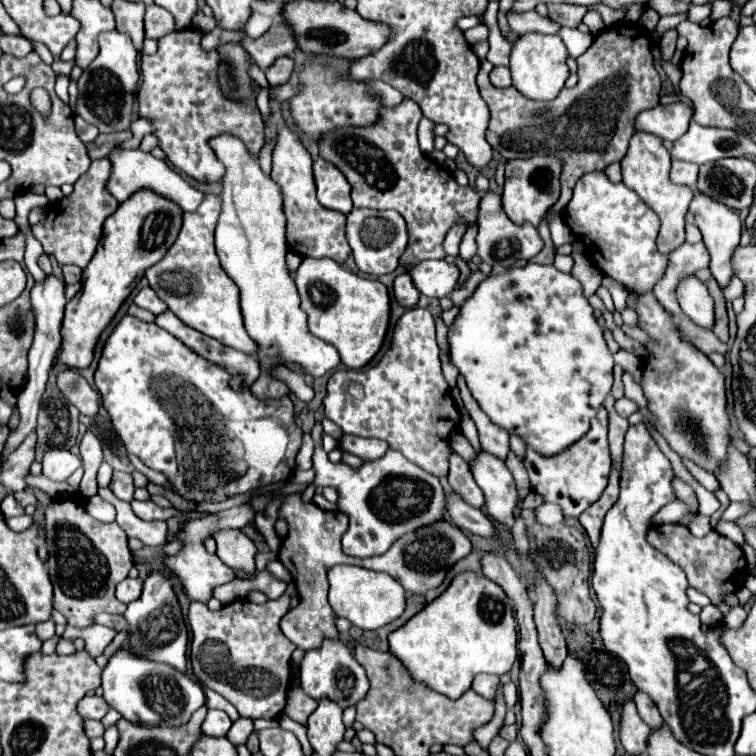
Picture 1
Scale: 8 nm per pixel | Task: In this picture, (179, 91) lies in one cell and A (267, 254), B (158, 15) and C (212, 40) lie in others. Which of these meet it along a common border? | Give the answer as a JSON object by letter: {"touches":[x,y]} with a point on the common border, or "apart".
{"A":{"touches":[217,156]},"B":{"touches":[166,35]},"C":{"touches":[202,47]}}

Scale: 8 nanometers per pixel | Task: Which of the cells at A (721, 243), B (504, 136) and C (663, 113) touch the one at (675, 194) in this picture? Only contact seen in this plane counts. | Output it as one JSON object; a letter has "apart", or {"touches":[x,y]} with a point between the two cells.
{"A":{"touches":[691,199]},"B":{"touches":[628,147]},"C":{"touches":[650,133]}}

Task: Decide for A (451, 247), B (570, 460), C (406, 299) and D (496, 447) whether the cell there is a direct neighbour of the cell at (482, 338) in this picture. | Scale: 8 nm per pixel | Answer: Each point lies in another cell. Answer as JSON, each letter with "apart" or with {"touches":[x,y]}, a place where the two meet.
{"A":"apart","B":{"touches":[571,444]},"C":"apart","D":{"touches":[482,407]}}

